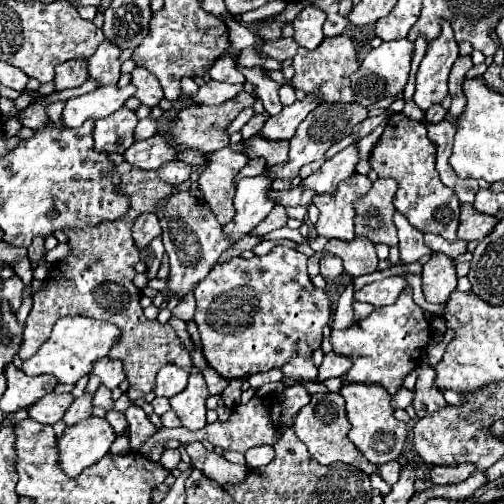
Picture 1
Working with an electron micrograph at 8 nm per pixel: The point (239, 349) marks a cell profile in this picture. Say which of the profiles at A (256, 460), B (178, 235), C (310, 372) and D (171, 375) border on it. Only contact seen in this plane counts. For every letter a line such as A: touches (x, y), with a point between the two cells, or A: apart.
A: apart
B: touches (206, 276)
C: touches (295, 357)
D: apart

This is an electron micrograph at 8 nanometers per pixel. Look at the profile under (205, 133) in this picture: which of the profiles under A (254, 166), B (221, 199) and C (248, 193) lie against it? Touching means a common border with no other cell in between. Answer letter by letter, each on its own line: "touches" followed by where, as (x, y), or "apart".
A: apart
B: touches (220, 149)
C: apart

